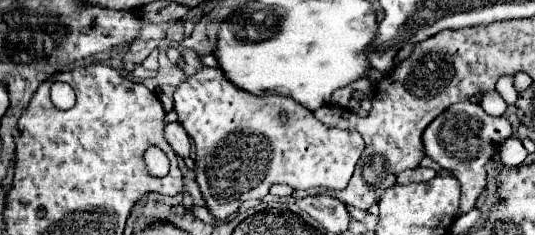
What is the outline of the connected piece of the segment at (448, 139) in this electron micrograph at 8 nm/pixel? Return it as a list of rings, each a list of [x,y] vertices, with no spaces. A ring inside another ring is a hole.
[[[458,102],[444,110],[426,130],[422,136],[426,156],[446,168],[460,184],[462,184],[462,200],[460,200],[460,214],[470,212],[476,206],[478,196],[486,190],[486,166],[496,154],[500,142],[512,136],[510,122],[500,116],[494,118],[482,110],[480,104],[474,102]]]

